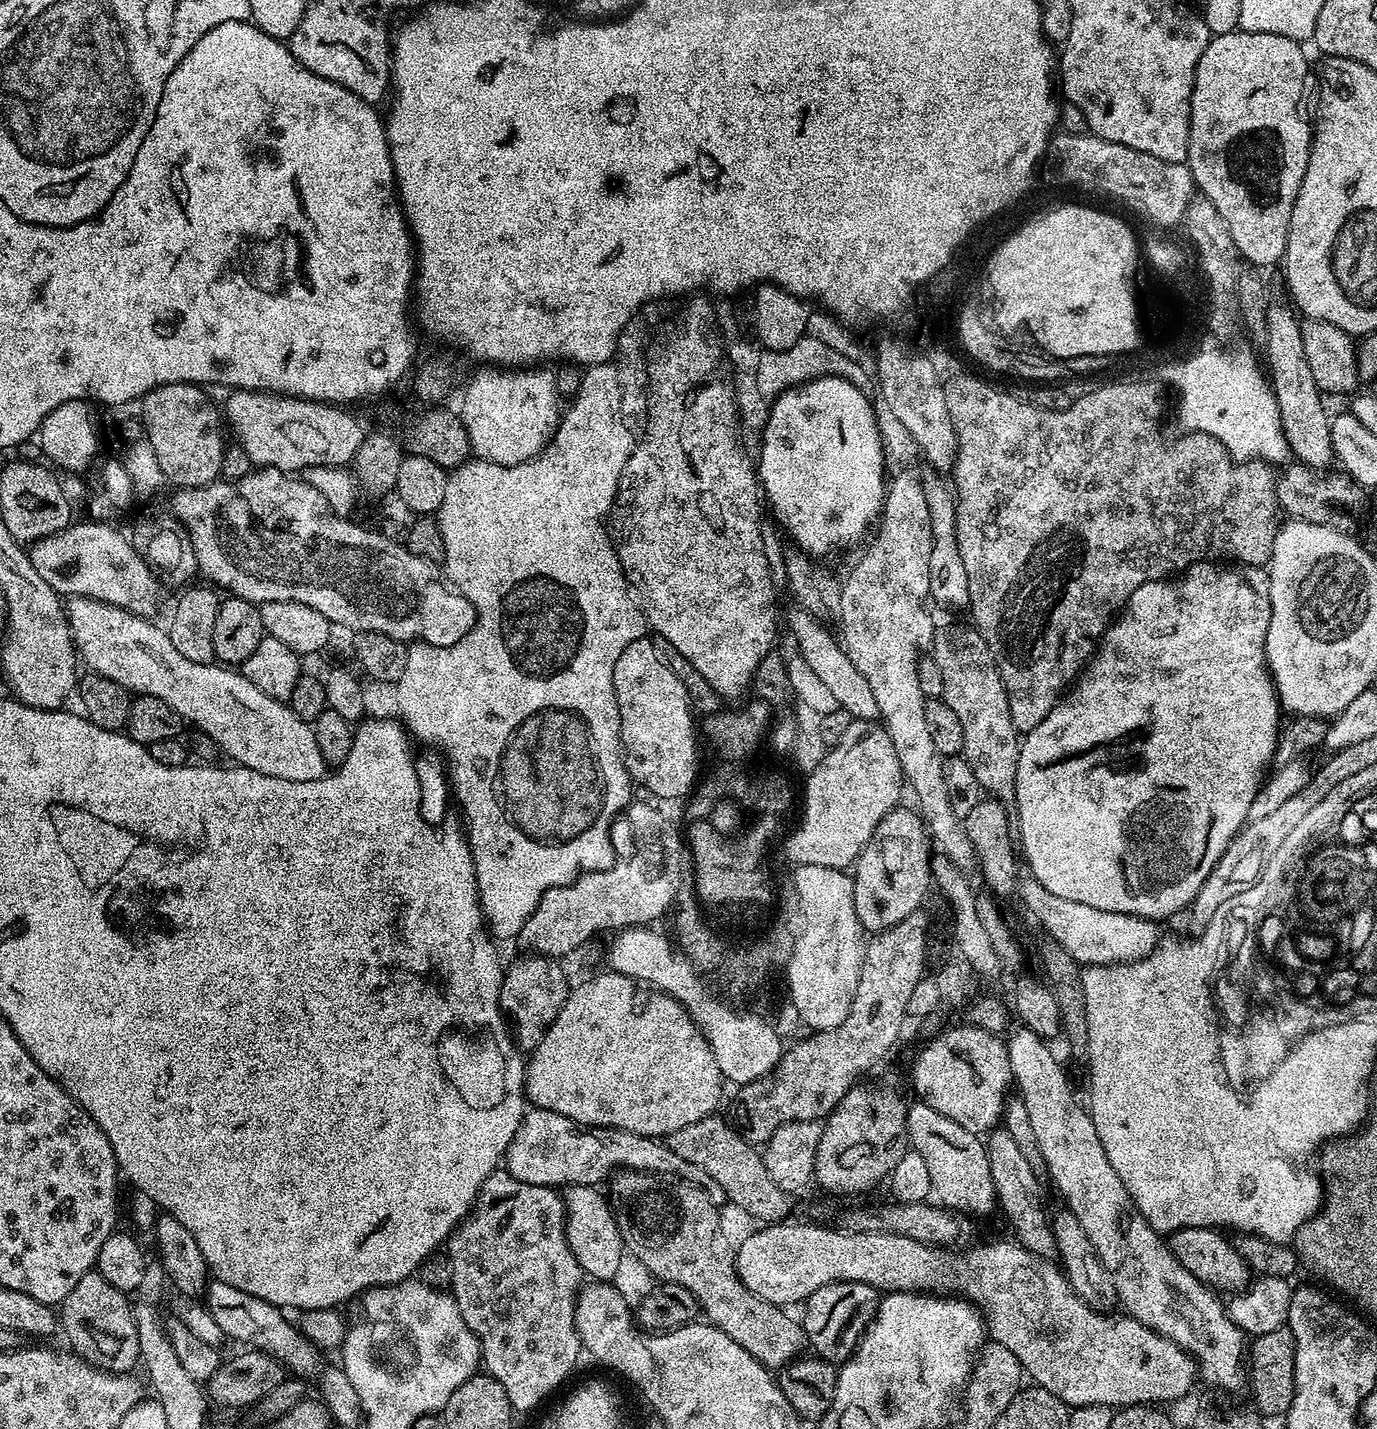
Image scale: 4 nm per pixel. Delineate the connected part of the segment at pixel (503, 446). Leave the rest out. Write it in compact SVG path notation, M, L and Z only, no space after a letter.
M488 364L479 368L482 369L471 378L464 392L462 408L458 410L473 455L477 459L494 462L495 465L500 466L521 465L522 462L534 459L551 442L560 424L562 398L557 392L555 371L542 364L523 368Z

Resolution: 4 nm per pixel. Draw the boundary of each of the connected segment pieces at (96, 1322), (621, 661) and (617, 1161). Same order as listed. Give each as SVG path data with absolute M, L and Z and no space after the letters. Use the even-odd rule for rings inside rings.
M97 1270L82 1274L82 1278L78 1278L78 1286L74 1286L74 1290L70 1290L70 1294L66 1294L66 1298L58 1306L58 1324L72 1343L69 1344L71 1351L83 1360L89 1360L96 1368L107 1372L131 1373L132 1367L140 1364L140 1347L132 1313L134 1304L128 1300L131 1300L129 1293L112 1286Z
M651 639L635 640L630 642L630 646L626 646L626 650L622 650L622 658L618 658L618 662L614 665L614 694L618 702L618 714L620 715L620 747L624 750L624 765L626 770L632 776L633 781L637 785L640 784L652 796L657 796L660 800L680 800L683 801L696 788L698 777L701 775L700 756L696 753L696 740L698 742L698 724L692 715L694 709L691 702L688 700L686 687L678 680L674 671L670 670L670 666L660 657L658 652L654 650Z
M535 1107L525 1111L524 1121L518 1126L518 1134L514 1134L502 1164L511 1176L518 1178L518 1182L557 1190L574 1184L596 1186L601 1183L599 1180L607 1181L617 1170L627 1170L675 1178L702 1190L717 1206L726 1200L722 1186L714 1178L710 1178L701 1167L678 1158L663 1139L616 1128L581 1127L578 1122L553 1110Z

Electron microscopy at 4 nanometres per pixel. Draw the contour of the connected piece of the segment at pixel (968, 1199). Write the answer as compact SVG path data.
M912 1102L907 1105L905 1130L911 1151L922 1154L935 1199L945 1208L963 1214L965 1217L984 1216L998 1201L994 1190L994 1178L990 1178L990 1162L985 1141L966 1126L938 1114L929 1104Z

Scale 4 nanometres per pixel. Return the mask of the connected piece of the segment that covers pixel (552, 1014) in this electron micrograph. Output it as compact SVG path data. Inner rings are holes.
M520 954L520 957L504 968L504 981L500 987L500 1010L504 1013L507 1023L510 1025L513 1041L521 1049L533 1050L541 1042L547 1032L547 1028L554 1022L558 1012L562 1010L570 991L568 976L559 959L551 956L537 956L535 954Z

